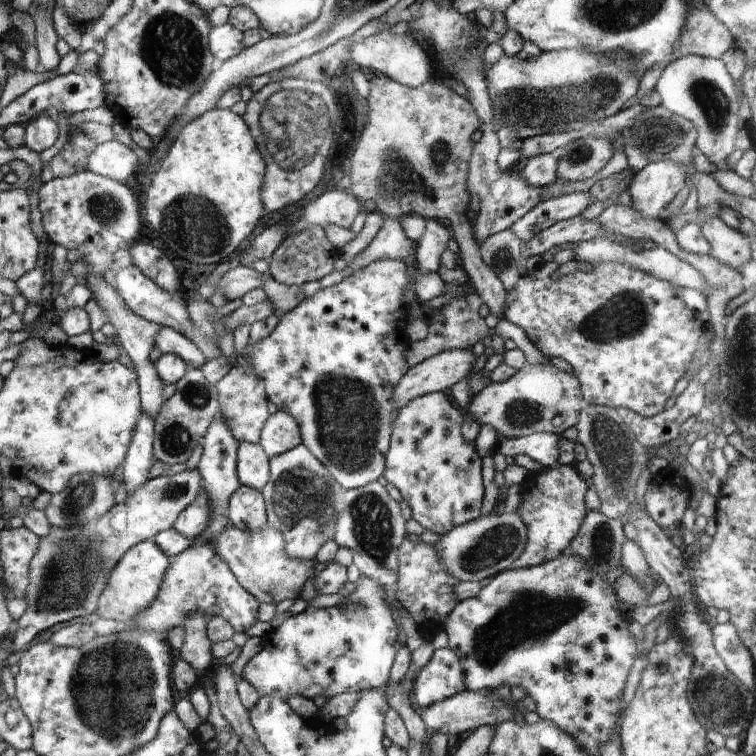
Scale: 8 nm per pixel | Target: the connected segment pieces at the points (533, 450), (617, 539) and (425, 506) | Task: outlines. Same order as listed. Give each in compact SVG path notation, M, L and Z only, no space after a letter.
M532 433L518 438L498 437L495 451L505 456L526 454L532 460L548 468L557 466L559 459L559 435L554 433Z
M588 511L568 552L583 558L587 569L606 579L606 573L621 564L624 539L620 519L608 518L601 511Z
M430 393L409 402L398 411L392 425L392 436L386 453L384 476L391 482L412 509L412 518L426 530L446 534L454 527L462 526L481 516L480 508L484 498L482 485L482 458L473 445L468 444L461 435L463 410L448 393Z

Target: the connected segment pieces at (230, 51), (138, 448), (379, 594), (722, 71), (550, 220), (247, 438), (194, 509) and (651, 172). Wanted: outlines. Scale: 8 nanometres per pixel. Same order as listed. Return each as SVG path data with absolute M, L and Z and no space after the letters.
M230 23L212 26L208 42L216 66L240 54L242 49L246 48L243 43L243 32Z
M144 412L134 429L128 452L122 465L126 494L132 494L150 479L150 468L154 466L154 421Z
M360 577L354 584L355 590L346 594L347 606L317 609L307 606L304 612L291 615L280 627L271 629L265 637L263 648L244 666L241 678L246 679L260 696L276 696L287 701L289 697L301 696L312 700L316 696L333 696L348 692L367 692L381 689L389 683L390 671L395 659L398 626L383 593L386 591L377 580Z
M688 55L672 61L656 82L655 90L660 94L660 105L686 118L695 126L695 146L715 166L715 170L730 169L726 160L736 150L734 140L741 129L741 123L738 118L739 100L734 80L721 59Z
M570 193L559 197L552 197L534 205L522 218L519 218L509 229L523 240L528 242L541 230L552 226L558 221L574 218L591 202L591 194Z
M238 364L237 367L230 369L228 374L223 376L215 385L218 391L219 415L222 415L225 418L227 425L231 428L234 438L237 438L239 443L249 442L258 444L261 439L262 427L271 415L267 409L269 400L267 399L265 384L263 383L261 376L254 372L254 368L252 372L246 372L246 370Z
M205 489L187 506L176 519L174 530L187 539L197 539L209 521L209 498Z
M673 160L649 161L649 163L636 172L627 188L630 194L630 208L647 219L656 219L663 208L674 200L674 196L687 184L687 174L683 167Z

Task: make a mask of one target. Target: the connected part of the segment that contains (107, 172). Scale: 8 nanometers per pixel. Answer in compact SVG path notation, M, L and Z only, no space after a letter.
M117 140L100 143L87 159L88 171L111 178L112 180L117 180L121 183L130 182L132 176L137 178L141 166L142 165L138 161L138 157L136 157L134 151Z

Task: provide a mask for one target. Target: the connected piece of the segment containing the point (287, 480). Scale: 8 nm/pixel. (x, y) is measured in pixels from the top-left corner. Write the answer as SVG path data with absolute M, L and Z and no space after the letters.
M302 443L269 459L269 475L266 486L261 490L267 522L279 530L288 558L302 562L316 560L315 554L321 546L333 539L345 489Z

